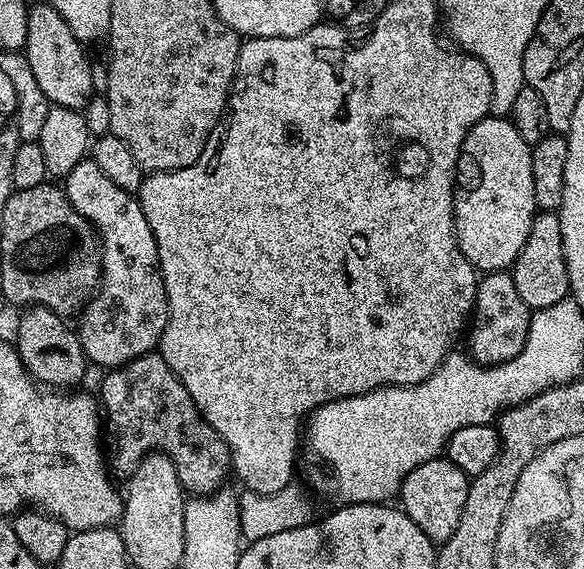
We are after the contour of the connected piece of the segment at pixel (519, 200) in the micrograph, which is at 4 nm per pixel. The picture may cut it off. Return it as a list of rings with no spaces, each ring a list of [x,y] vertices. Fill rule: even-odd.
[[[484,117],[466,133],[456,171],[454,235],[460,252],[479,272],[509,271],[528,240],[536,213],[531,149],[509,117]]]

